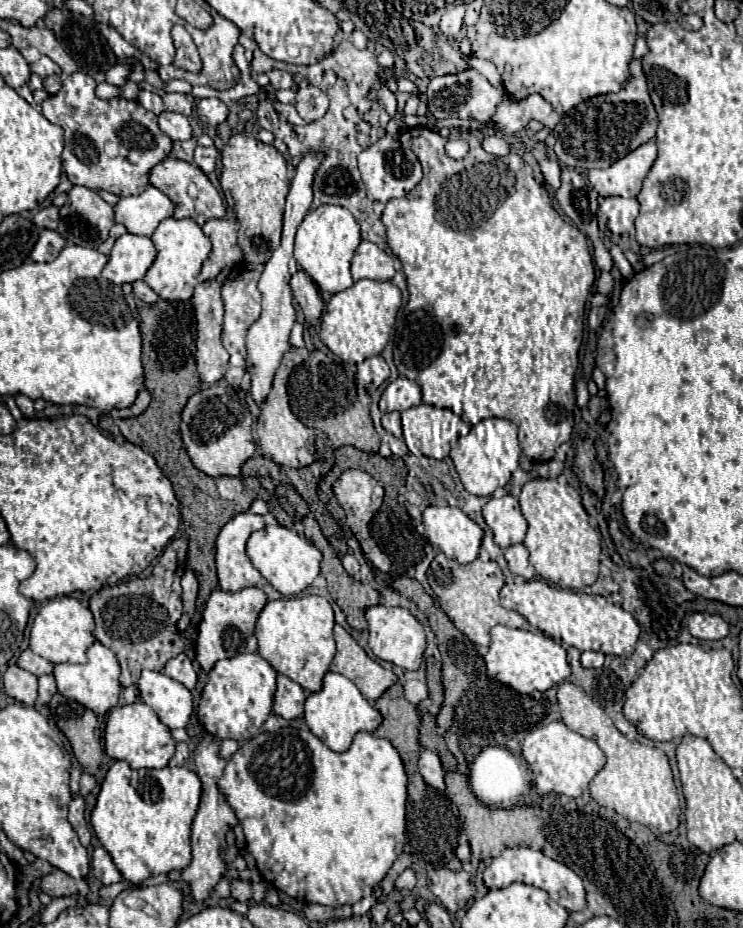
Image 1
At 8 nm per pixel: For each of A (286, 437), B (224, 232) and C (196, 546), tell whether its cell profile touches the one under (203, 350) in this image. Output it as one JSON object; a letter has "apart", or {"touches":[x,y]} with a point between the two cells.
{"A":"apart","B":{"touches":[207,280]},"C":{"touches":[195,348]}}

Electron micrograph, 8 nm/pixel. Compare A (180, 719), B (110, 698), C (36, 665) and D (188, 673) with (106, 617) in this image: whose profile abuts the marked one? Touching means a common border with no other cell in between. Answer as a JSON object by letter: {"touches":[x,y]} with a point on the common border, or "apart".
{"A":{"touches":[147,669]},"B":{"touches":[115,657]},"C":"apart","D":{"touches":[171,658]}}

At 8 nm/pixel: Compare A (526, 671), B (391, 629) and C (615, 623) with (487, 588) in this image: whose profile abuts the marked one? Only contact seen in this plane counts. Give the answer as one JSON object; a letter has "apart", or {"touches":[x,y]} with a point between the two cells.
{"A":{"touches":[503,625]},"B":"apart","C":{"touches":[509,609]}}

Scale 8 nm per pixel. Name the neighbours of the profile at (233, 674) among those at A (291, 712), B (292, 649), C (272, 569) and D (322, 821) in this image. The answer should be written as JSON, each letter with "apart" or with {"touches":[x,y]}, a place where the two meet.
{"A":{"touches":[274,693]},"B":{"touches":[267,662]},"C":"apart","D":{"touches":[251,738]}}

